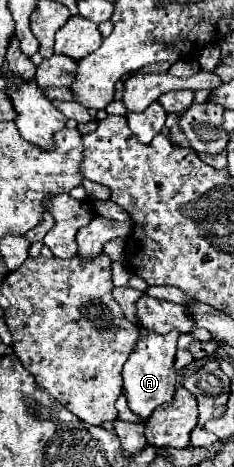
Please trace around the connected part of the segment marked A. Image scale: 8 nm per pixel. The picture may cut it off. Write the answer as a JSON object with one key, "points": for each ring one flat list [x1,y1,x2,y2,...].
{"points":[[174,330,168,332,168,334,154,334,154,332,140,334,138,342,134,344,130,358,124,364,122,378,124,378,124,392,126,392,126,398,128,398,128,406,130,406,132,412,136,412,144,420,160,404,172,402,174,384,176,384,174,356,176,356,178,336,180,336,180,332,174,332]]}

